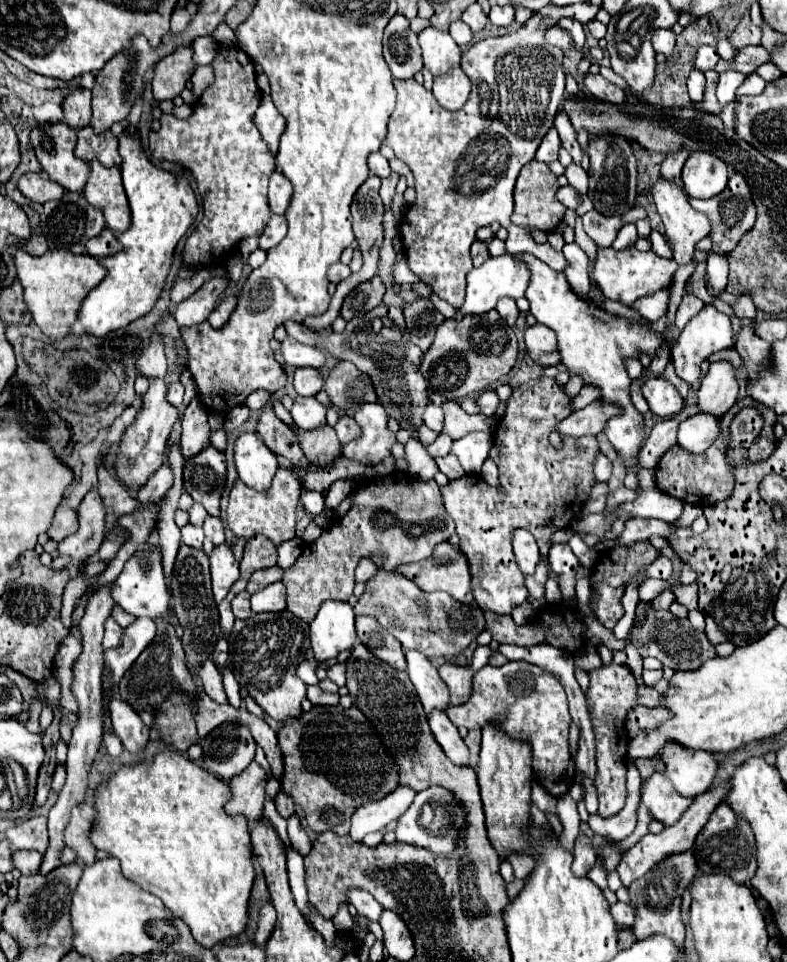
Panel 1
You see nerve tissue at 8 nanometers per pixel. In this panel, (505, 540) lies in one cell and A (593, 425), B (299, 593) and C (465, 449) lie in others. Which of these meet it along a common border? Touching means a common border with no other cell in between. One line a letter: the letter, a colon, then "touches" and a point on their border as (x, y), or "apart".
A: touches (578, 436)
B: touches (447, 511)
C: touches (492, 444)

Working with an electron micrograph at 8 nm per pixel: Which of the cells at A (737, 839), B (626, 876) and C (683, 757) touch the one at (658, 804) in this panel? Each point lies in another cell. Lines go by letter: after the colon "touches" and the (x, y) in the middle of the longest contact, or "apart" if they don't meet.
A: apart
B: touches (682, 814)
C: touches (674, 788)

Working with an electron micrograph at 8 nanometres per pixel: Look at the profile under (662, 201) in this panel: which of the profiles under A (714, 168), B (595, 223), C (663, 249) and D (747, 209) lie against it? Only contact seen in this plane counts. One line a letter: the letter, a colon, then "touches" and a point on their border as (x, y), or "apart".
A: touches (685, 192)
B: apart
C: touches (669, 245)
D: touches (702, 213)

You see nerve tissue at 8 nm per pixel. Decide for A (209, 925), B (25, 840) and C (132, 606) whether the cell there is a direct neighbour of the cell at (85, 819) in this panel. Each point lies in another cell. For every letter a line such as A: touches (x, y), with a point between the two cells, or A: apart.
A: touches (93, 827)
B: apart
C: apart

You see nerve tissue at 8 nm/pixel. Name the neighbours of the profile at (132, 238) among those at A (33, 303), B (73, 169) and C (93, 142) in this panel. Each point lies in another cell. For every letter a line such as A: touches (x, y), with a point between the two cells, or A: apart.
A: touches (94, 288)
B: apart
C: touches (119, 152)

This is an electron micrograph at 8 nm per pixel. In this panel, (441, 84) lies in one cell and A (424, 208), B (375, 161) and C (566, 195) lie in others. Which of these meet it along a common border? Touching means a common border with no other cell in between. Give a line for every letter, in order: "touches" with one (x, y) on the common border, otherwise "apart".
A: touches (453, 109)
B: apart
C: apart

